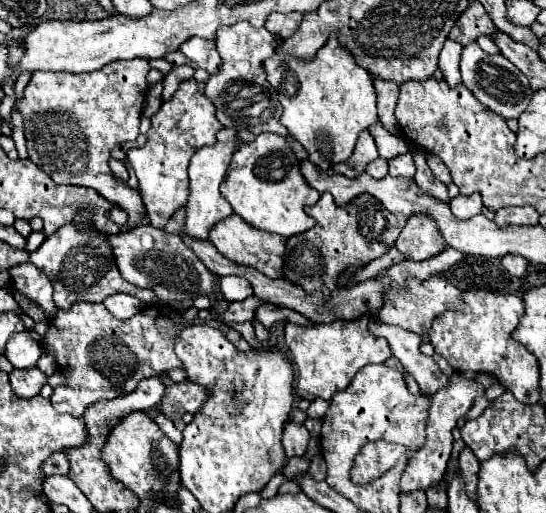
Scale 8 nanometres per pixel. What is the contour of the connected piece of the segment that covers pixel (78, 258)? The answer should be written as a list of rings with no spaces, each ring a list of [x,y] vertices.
[[[72,224],[62,226],[56,234],[48,236],[46,242],[30,254],[30,262],[36,264],[42,272],[48,274],[54,286],[54,302],[60,310],[70,310],[72,304],[78,302],[104,302],[104,298],[126,292],[130,296],[136,296],[144,304],[152,302],[154,292],[148,288],[136,288],[130,282],[126,282],[112,258],[110,244],[106,238],[98,232],[80,232]]]

